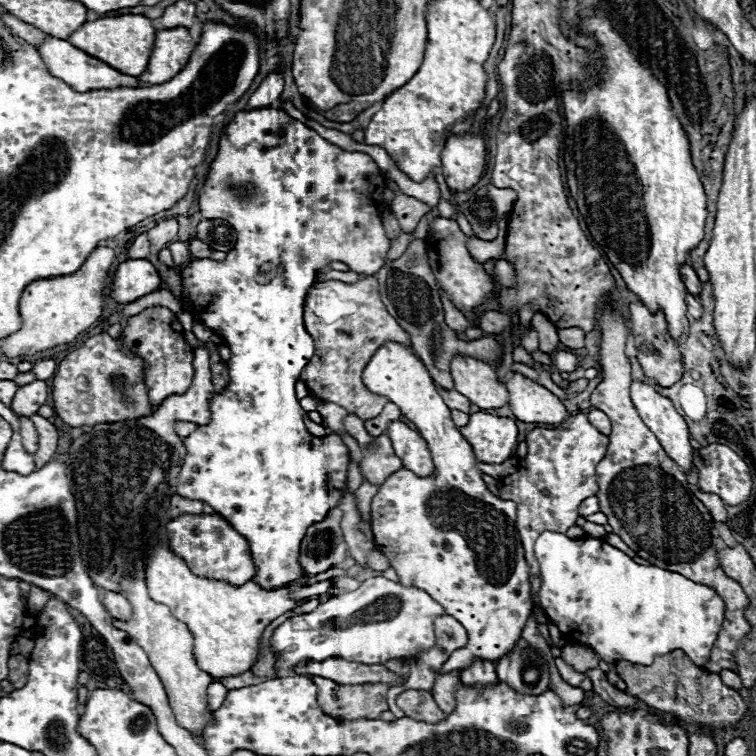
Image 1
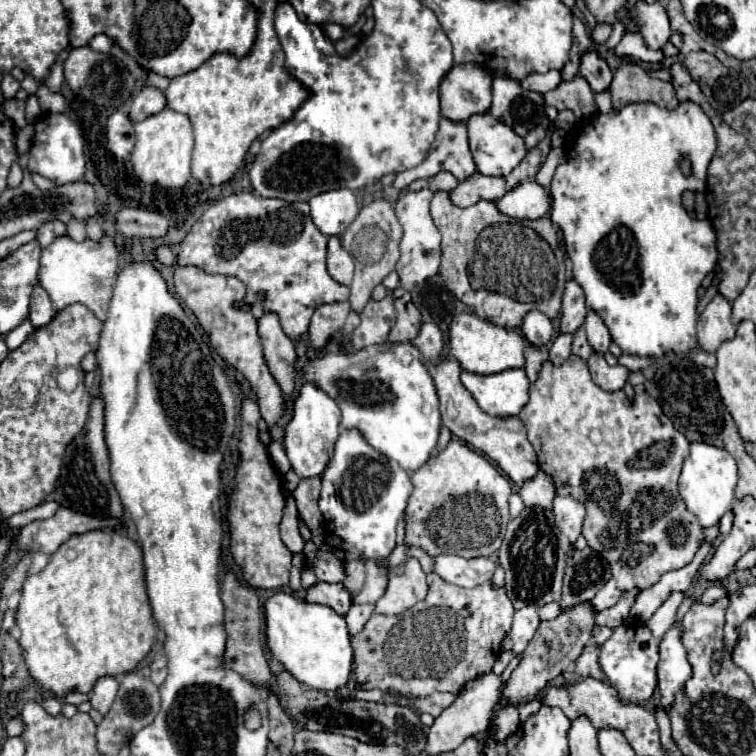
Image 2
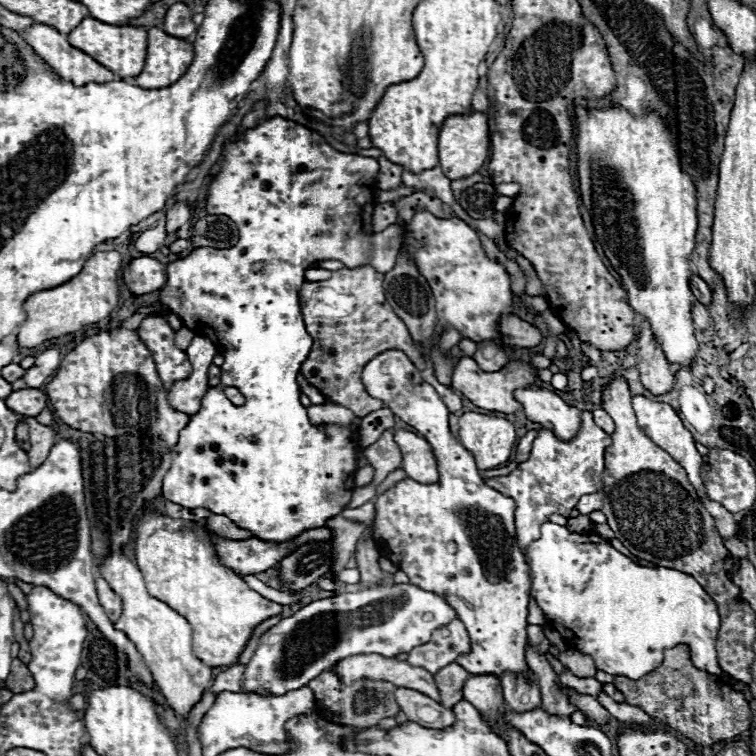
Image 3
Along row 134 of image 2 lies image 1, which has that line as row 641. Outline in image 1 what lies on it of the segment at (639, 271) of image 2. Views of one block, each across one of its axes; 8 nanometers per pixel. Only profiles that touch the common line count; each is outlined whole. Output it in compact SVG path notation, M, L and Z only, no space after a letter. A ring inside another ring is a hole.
M546 530L538 536L534 550L542 578L536 596L546 616L560 628L562 634L584 646L590 646L606 664L626 660L630 664L650 666L656 656L668 654L676 648L684 650L686 656L698 666L708 662L710 650L724 620L724 602L712 588L696 584L678 572L662 570L656 566L640 566L622 550L606 544L600 538L574 540L562 532Z

